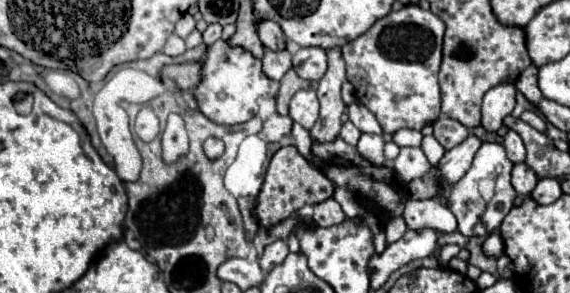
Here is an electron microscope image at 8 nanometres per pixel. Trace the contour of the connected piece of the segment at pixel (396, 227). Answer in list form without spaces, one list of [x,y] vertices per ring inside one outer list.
[[[392,217],[386,223],[386,243],[394,243],[396,239],[400,239],[404,233],[408,231],[408,225],[402,217]]]

